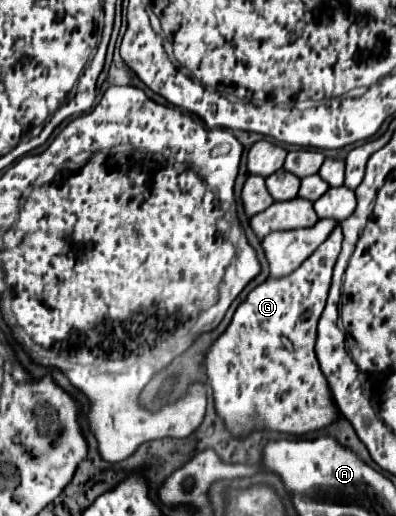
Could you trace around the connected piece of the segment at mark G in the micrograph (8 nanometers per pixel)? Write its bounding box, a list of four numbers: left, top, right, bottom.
[203,226,341,438]

